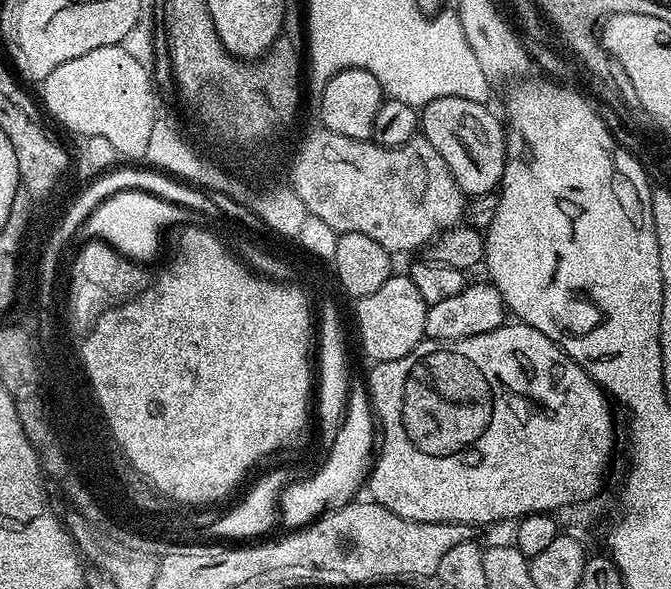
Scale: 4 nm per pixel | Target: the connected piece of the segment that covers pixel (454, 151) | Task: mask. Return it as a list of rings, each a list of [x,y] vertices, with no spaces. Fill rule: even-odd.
[[[421,111],[420,128],[430,146],[442,154],[442,162],[446,162],[465,197],[480,197],[499,189],[504,163],[508,161],[506,142],[502,141],[500,148],[488,148],[488,116],[428,116]],[[432,120],[436,120],[436,124],[432,124]],[[440,120],[452,120],[452,124],[440,124]]]

